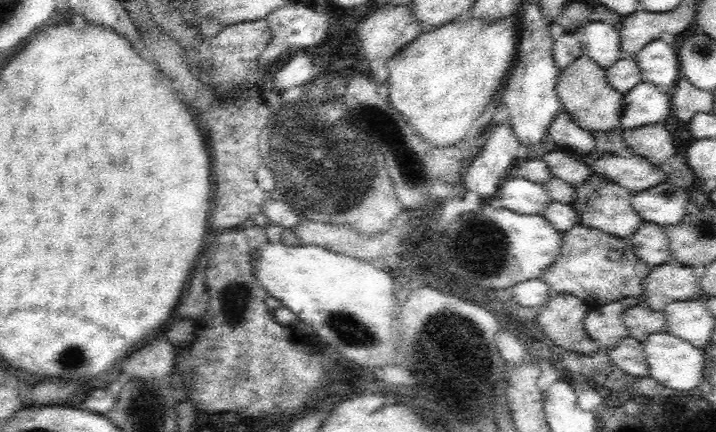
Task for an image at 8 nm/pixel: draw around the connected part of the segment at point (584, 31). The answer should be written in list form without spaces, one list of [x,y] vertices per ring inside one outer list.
[[[588,22],[584,28],[580,28],[580,38],[584,56],[590,56],[596,64],[606,70],[624,56],[620,32],[610,24]]]

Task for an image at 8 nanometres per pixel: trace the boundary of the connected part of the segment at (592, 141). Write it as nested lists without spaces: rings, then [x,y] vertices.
[[[564,110],[558,112],[554,122],[550,124],[548,140],[568,154],[596,154],[596,138],[590,132],[578,128],[570,112]]]

